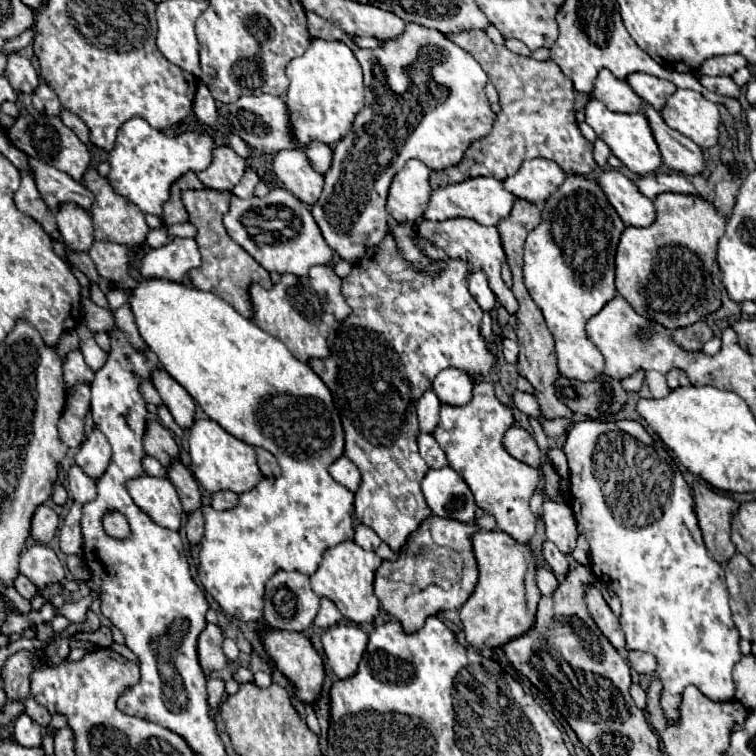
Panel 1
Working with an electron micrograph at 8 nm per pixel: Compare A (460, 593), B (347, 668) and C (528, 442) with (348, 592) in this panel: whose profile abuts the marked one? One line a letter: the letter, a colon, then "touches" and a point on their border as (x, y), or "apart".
A: touches (373, 586)
B: touches (353, 622)
C: apart

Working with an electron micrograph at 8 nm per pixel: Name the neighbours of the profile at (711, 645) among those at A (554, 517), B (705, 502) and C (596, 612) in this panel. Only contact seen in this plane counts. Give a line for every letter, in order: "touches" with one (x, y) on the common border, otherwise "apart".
A: touches (572, 511)
B: touches (694, 502)
C: touches (623, 633)

